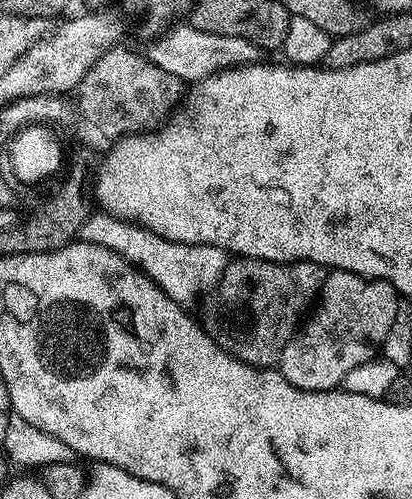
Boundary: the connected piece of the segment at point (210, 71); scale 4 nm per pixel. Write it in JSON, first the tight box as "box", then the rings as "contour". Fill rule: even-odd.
{"box":[147,21,263,85],"contour":[[[181,21],[178,27],[172,27],[162,30],[154,38],[158,39],[150,45],[147,59],[160,71],[181,80],[185,85],[196,85],[209,76],[256,64],[263,55],[261,48],[243,37],[223,37],[215,33],[203,33],[190,27],[185,21]]]}

